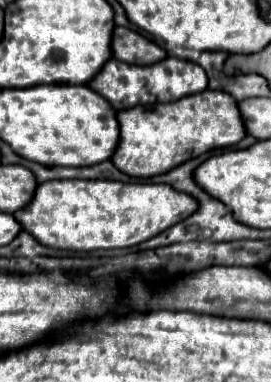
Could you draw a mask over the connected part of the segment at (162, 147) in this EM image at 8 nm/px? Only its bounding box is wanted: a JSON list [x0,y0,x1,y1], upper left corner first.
[111,90,245,178]

